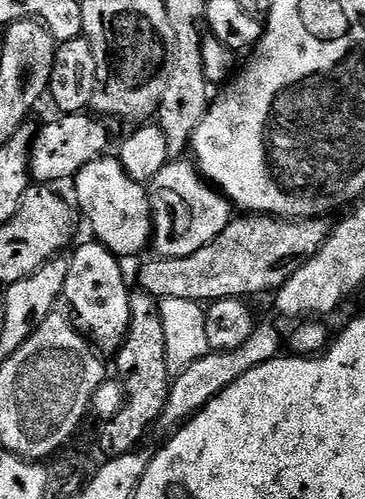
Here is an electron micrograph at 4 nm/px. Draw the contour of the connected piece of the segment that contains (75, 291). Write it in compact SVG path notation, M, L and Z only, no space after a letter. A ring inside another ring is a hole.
M89 241L78 247L71 252L68 259L62 299L65 304L68 302L72 306L71 314L74 316L76 330L87 338L97 352L112 357L128 336L132 291L124 280L124 271L120 268L121 260L113 251L95 241Z

